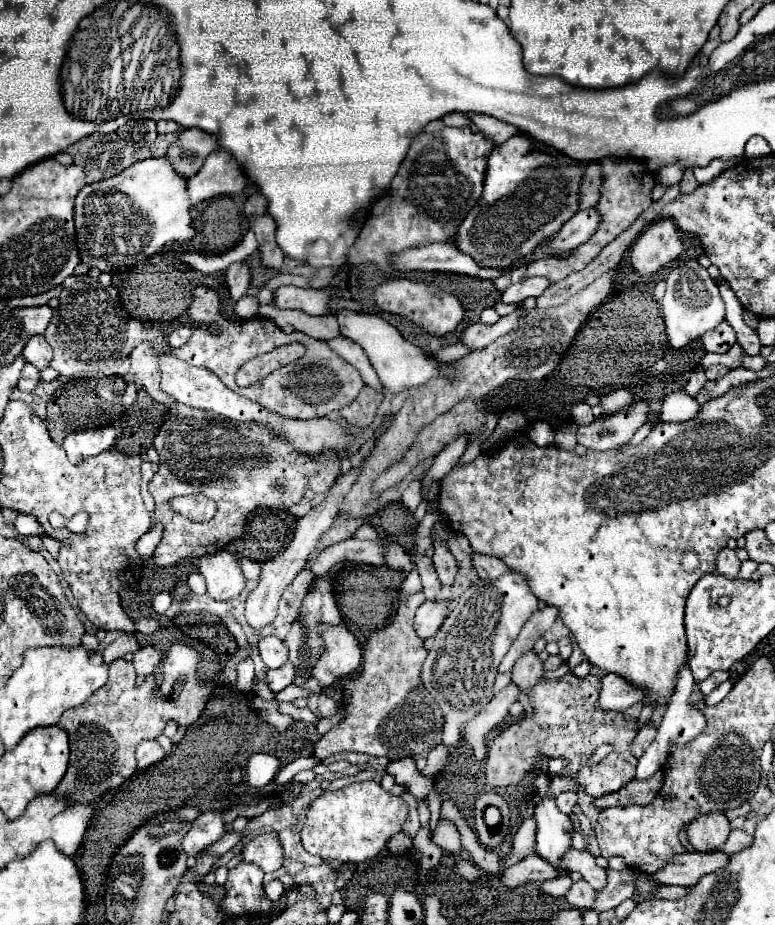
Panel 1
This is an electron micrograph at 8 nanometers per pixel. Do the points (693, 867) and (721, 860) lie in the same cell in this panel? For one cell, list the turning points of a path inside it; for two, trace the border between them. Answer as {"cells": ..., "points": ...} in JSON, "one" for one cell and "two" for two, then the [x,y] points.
{"cells":"one","points":[[707,865]]}

